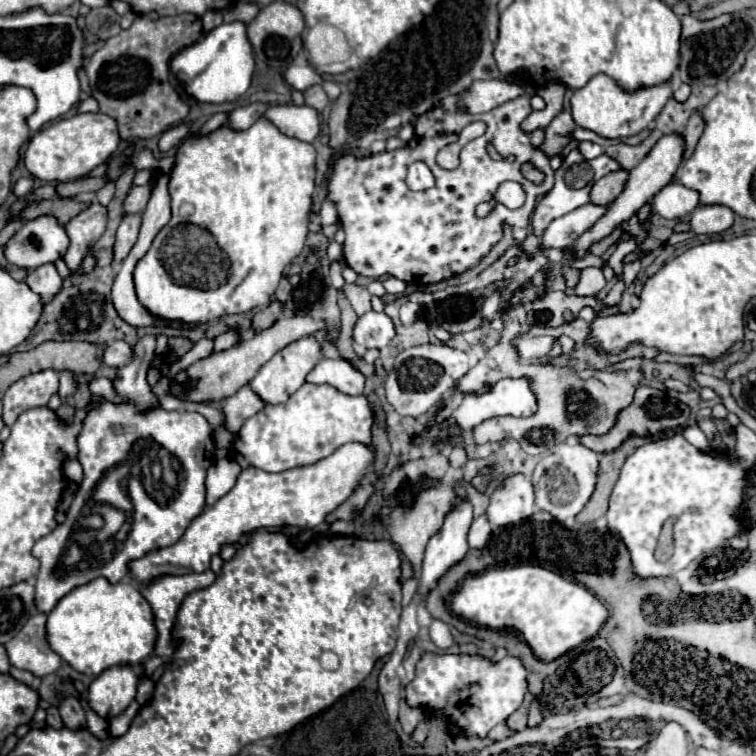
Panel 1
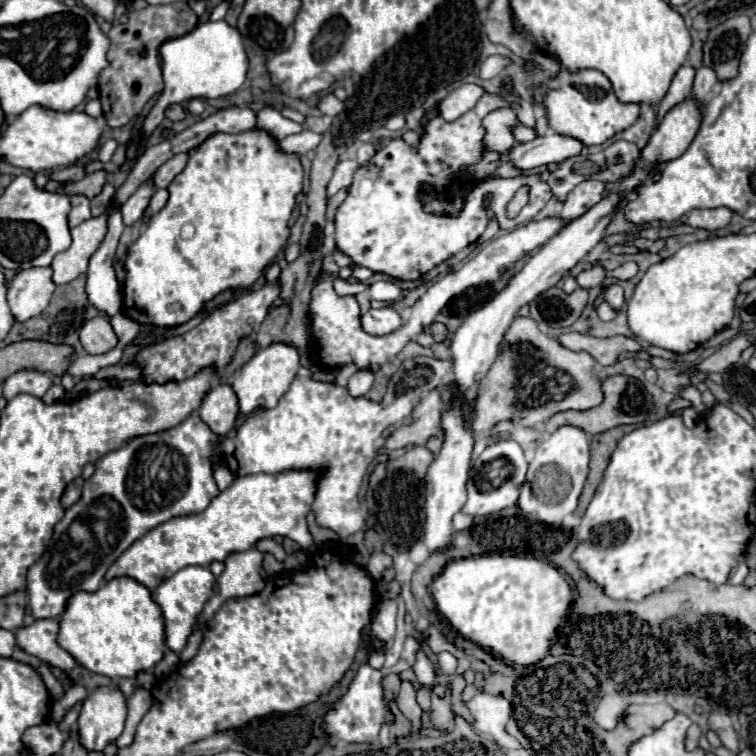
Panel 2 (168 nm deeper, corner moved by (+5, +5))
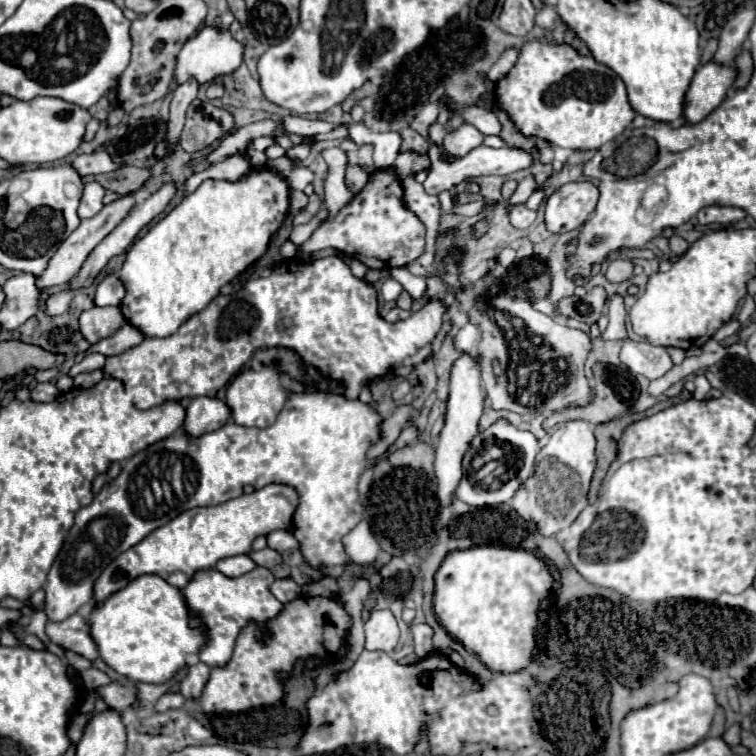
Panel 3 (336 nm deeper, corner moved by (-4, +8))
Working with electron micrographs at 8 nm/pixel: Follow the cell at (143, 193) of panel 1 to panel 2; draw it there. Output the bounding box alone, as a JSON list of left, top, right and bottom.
[154,152,188,188]

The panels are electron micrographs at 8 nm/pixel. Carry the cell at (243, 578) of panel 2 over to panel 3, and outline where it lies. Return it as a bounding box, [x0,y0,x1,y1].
[267,531,301,553]

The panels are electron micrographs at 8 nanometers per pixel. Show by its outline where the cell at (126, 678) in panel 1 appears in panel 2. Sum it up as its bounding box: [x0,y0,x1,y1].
[78,688,126,752]

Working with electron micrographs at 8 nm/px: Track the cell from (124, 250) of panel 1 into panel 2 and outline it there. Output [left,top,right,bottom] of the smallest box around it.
[122,178,156,226]

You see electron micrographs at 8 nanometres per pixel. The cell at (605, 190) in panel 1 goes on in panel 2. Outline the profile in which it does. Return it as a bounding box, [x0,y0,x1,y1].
[558,180,606,222]

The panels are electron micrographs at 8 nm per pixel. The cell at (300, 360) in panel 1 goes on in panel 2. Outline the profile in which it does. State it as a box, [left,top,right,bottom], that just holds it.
[230,344,300,436]

